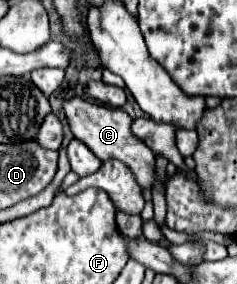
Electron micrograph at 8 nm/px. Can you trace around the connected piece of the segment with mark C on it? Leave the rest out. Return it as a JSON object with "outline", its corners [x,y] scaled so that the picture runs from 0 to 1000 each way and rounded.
{"outline":[[[300,345],[274,359],[274,401],[300,444],[300,465],[325,493],[342,493],[418,563],[511,563],[527,570],[595,662],[646,662],[654,655],[654,542],[637,521],[620,521],[561,465],[553,465],[553,408],[511,380],[460,380],[460,373],[409,373],[392,359],[367,359],[350,345]]]}

